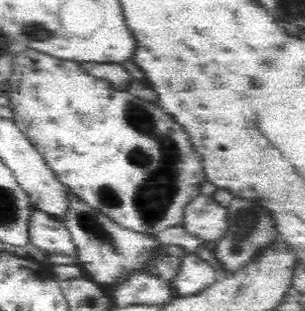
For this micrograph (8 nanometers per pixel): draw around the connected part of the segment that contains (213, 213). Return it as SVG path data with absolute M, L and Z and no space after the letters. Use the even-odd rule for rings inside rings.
M213 195L194 196L185 209L184 227L191 235L197 236L200 240L218 242L221 238L228 236L230 220L229 209L215 201Z

